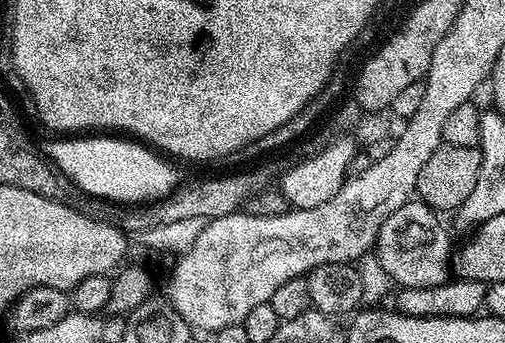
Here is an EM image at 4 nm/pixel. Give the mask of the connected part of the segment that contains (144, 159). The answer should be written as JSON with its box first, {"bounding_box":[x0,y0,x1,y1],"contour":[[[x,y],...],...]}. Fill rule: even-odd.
{"bounding_box":[38,135,186,204],"contour":[[[118,135],[51,137],[38,149],[74,185],[94,197],[118,204],[143,204],[166,197],[183,184],[186,175],[177,162],[170,162],[143,142]]]}

